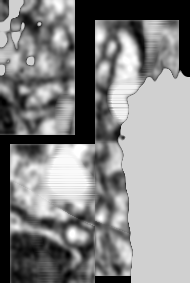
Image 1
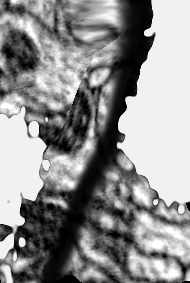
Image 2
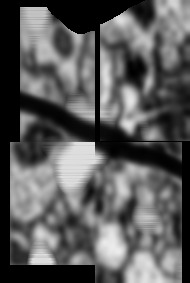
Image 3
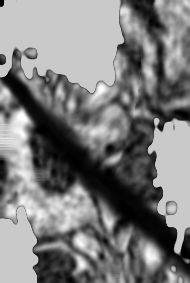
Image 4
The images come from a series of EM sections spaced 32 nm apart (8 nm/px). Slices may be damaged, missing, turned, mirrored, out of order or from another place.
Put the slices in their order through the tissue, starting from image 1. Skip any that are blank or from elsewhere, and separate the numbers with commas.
1, 3, 4, 2

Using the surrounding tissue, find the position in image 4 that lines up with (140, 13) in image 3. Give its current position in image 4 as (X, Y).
(141, 3)

